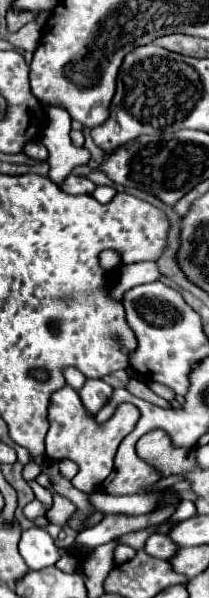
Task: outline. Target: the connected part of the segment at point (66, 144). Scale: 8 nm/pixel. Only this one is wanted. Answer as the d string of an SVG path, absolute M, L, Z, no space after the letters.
M47 107L47 127L41 135L41 141L49 151L49 179L53 179L57 185L63 183L75 165L85 165L89 161L89 151L85 147L73 147L69 131L69 113L61 111L61 107Z

